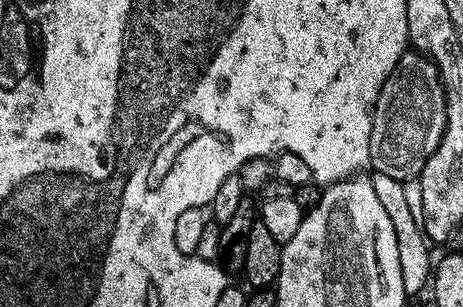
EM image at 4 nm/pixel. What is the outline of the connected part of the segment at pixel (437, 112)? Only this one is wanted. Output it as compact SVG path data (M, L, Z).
M406 50L398 66L388 75L386 82L380 86L376 102L372 109L372 133L370 134L370 164L375 171L390 174L390 178L412 182L419 177L430 154L438 150L438 142L446 130L446 98L444 83L440 80L440 71L431 56L420 50Z

